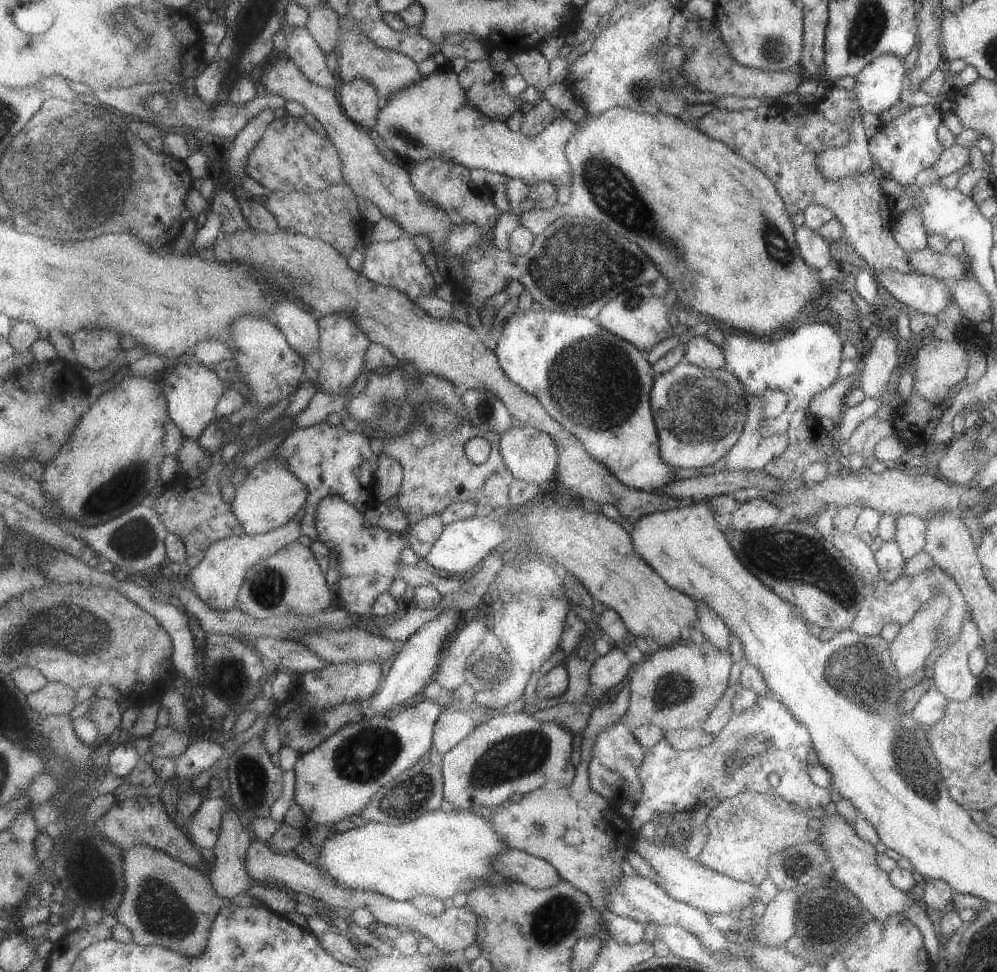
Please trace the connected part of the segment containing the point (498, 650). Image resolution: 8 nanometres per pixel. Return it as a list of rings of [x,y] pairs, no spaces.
[[[491,631],[467,664],[467,683],[476,692],[487,692],[509,680],[513,670],[512,655]]]

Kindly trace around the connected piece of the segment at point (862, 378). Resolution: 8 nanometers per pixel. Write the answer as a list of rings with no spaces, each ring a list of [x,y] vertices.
[[[879,332],[873,340],[865,362],[860,364],[856,387],[865,397],[880,398],[890,374],[898,365],[896,340],[889,332]]]

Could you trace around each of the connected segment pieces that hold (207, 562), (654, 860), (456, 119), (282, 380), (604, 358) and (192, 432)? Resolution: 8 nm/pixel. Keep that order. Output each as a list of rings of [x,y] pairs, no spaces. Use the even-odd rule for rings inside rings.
[[[294,519],[277,528],[277,530],[266,534],[233,534],[233,536],[227,536],[227,538],[221,538],[217,542],[213,542],[205,550],[205,555],[199,565],[190,572],[189,577],[195,586],[195,591],[213,608],[218,610],[236,609],[237,594],[243,588],[247,572],[250,572],[255,564],[273,557],[273,554],[277,554],[279,550],[298,541],[301,536],[301,522],[299,519]]]
[[[638,841],[636,850],[655,870],[655,881],[667,892],[668,896],[689,904],[691,907],[699,908],[707,912],[708,915],[724,914],[731,916],[733,913],[751,906],[753,898],[758,899],[757,885],[734,880],[733,876],[721,874],[721,872],[703,866],[699,860],[692,858],[687,851],[684,851],[677,844],[661,843],[655,845],[646,843],[641,845]]]
[[[448,66],[439,68],[437,72],[427,76],[423,81],[403,93],[391,98],[381,108],[379,120],[375,131],[383,139],[386,147],[398,155],[398,165],[407,172],[415,164],[427,161],[432,157],[440,157],[469,169],[484,169],[491,173],[506,175],[509,179],[519,178],[531,187],[537,182],[549,180],[555,186],[573,184],[573,168],[566,156],[569,140],[576,133],[577,126],[561,114],[547,126],[545,132],[541,132],[537,138],[527,138],[521,131],[513,132],[500,118],[488,117],[469,104],[465,90],[461,87],[459,74],[455,74]]]
[[[245,316],[239,318],[231,326],[233,340],[229,342],[231,350],[235,350],[235,360],[239,364],[239,374],[243,382],[249,384],[251,400],[257,400],[266,409],[275,406],[280,400],[293,395],[303,381],[303,357],[291,350],[285,334],[267,318]]]
[[[546,307],[539,312],[525,310],[511,316],[493,351],[508,378],[528,394],[535,395],[548,414],[581,442],[589,456],[620,482],[633,489],[656,493],[677,481],[673,474],[676,468],[660,456],[660,432],[653,416],[651,398],[657,377],[647,352],[610,332],[593,318]]]
[[[197,360],[187,364],[175,362],[163,378],[163,394],[166,397],[168,415],[178,427],[182,435],[197,440],[205,428],[209,427],[218,414],[215,406],[225,394],[225,386],[221,378]]]

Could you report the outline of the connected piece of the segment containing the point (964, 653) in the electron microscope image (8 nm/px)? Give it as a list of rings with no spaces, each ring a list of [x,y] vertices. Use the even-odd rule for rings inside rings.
[[[965,618],[961,636],[933,662],[933,690],[946,700],[965,700],[980,684],[978,677],[969,673],[968,655],[973,648],[980,647],[981,639],[972,619]]]

